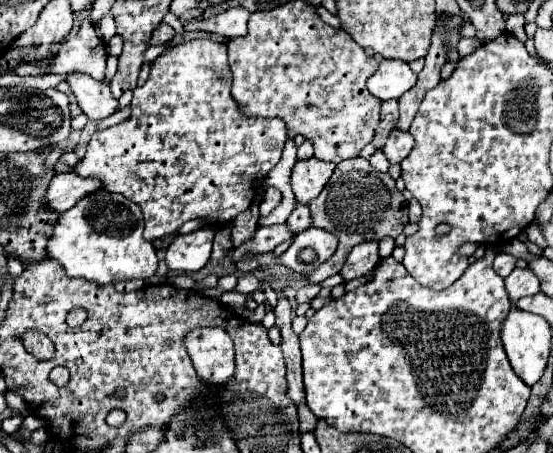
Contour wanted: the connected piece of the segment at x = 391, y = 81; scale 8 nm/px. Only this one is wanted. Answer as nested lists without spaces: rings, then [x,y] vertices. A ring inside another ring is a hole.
[[[383,59],[375,75],[367,79],[367,89],[379,97],[381,101],[399,99],[405,91],[409,91],[417,81],[417,75],[411,67],[397,59]]]

